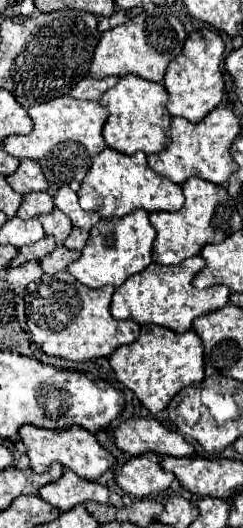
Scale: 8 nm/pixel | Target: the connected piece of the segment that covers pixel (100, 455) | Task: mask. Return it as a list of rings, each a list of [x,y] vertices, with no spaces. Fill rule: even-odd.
[[[25,425],[25,427],[19,429],[19,435],[21,435],[21,441],[27,447],[27,455],[31,459],[31,469],[35,469],[37,473],[47,471],[51,463],[59,461],[63,467],[71,469],[79,477],[89,479],[89,481],[97,481],[117,461],[95,439],[95,435],[85,431],[83,427],[69,427],[69,429],[63,429],[63,431],[47,431],[47,429],[39,429],[35,425]]]

